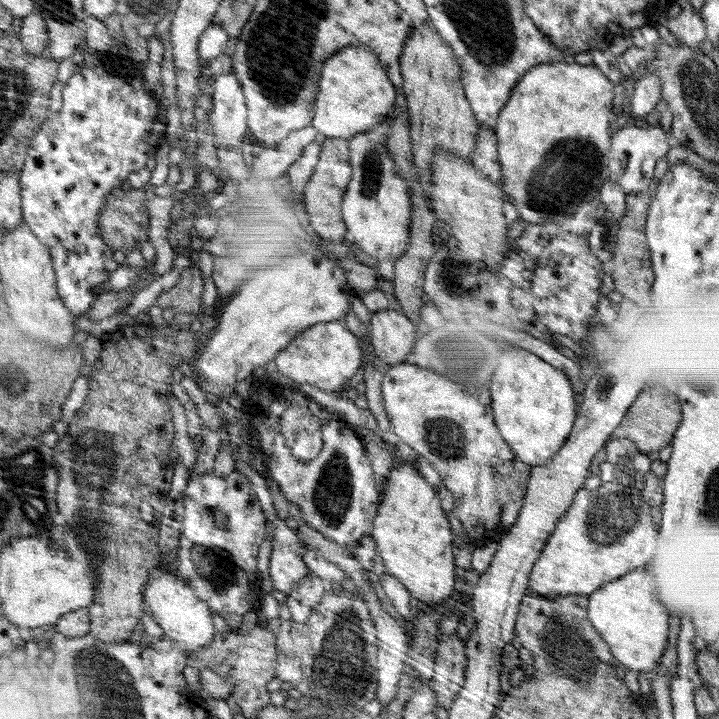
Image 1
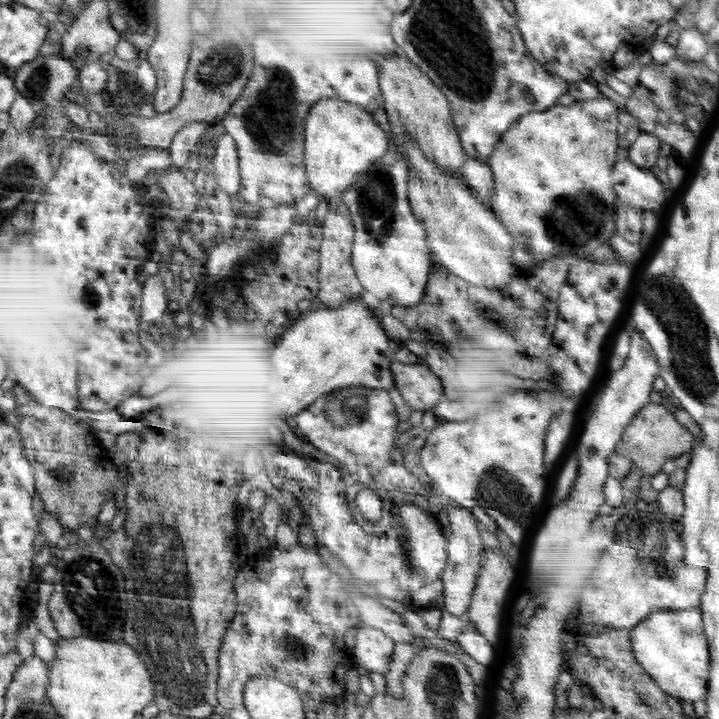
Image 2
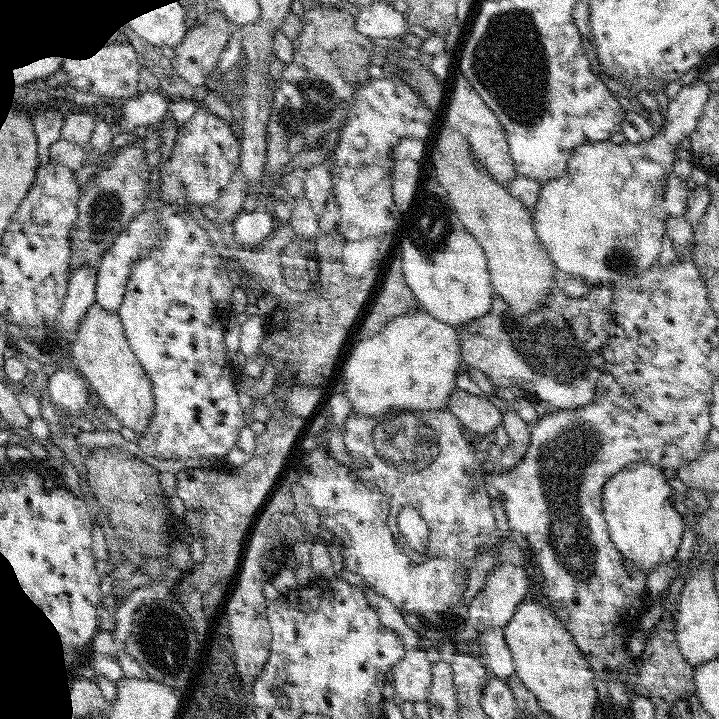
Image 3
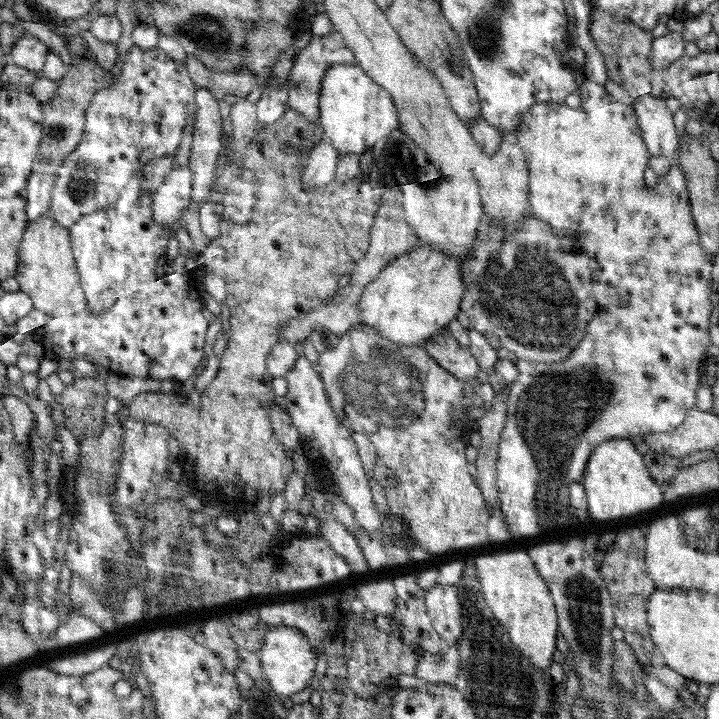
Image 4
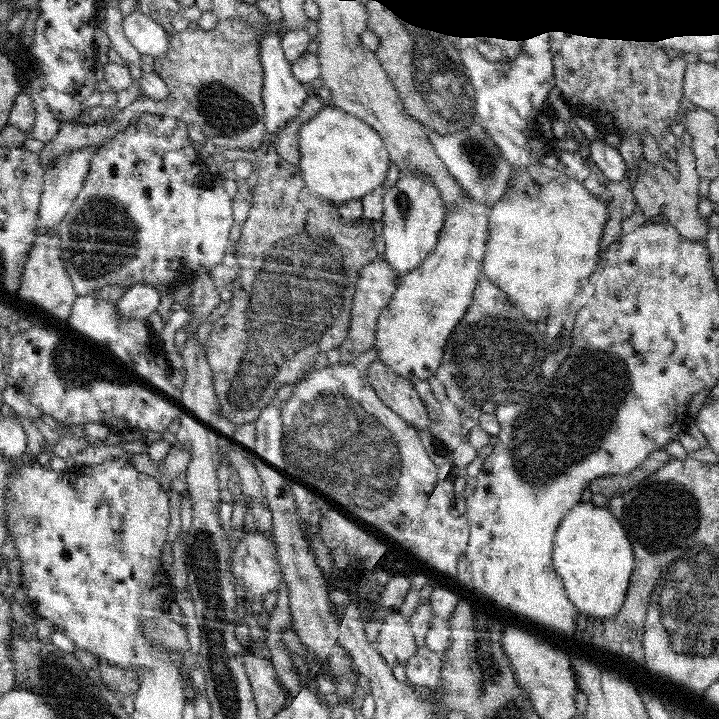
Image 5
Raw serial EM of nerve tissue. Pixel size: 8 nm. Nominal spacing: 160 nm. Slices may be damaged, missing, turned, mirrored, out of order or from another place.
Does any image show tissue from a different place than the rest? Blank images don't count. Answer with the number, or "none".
none

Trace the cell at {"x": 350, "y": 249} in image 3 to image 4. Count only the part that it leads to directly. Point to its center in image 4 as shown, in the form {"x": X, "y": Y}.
{"x": 322, "y": 168}

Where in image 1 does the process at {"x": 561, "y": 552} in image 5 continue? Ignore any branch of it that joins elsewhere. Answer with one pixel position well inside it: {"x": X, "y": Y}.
{"x": 535, "y": 408}

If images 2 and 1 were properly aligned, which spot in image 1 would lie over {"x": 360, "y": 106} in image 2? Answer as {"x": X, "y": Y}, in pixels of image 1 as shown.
{"x": 371, "y": 44}

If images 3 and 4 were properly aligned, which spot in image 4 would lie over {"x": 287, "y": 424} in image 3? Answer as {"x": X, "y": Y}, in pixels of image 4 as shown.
{"x": 243, "y": 348}

